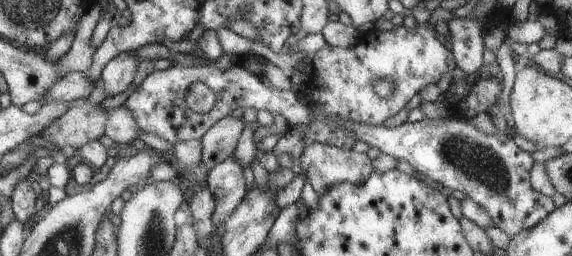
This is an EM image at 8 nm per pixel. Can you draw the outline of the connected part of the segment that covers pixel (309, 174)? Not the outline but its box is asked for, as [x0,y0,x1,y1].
[298,142,375,196]

